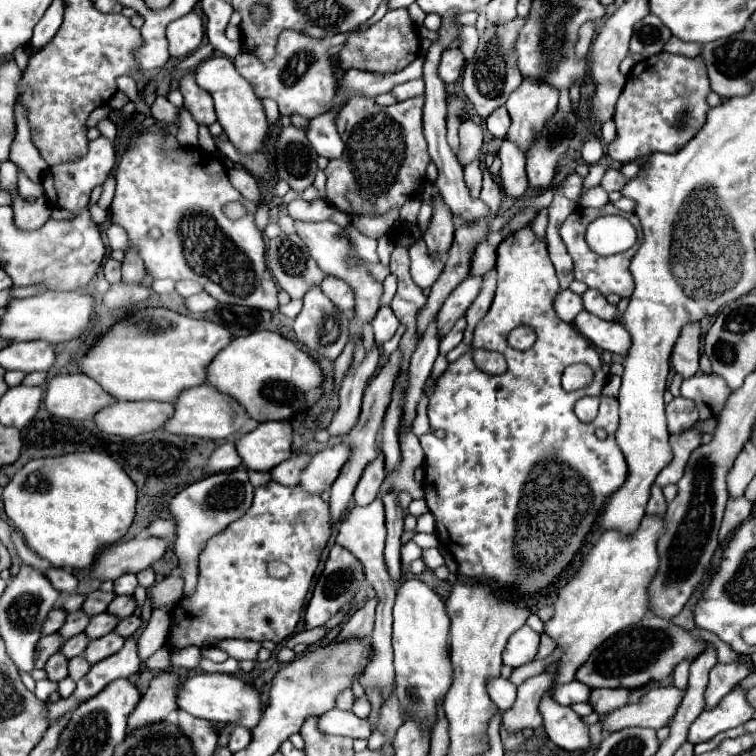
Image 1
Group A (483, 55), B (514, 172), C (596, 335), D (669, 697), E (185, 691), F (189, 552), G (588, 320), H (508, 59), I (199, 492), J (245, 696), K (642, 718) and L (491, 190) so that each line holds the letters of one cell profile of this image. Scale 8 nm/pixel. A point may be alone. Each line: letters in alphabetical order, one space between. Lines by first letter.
A H
B
C G
D K
E J
F I
L

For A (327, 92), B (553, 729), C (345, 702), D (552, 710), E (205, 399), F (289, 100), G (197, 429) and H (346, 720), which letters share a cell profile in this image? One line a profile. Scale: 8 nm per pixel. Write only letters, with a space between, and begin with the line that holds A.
A F
B D
C
E G
H

